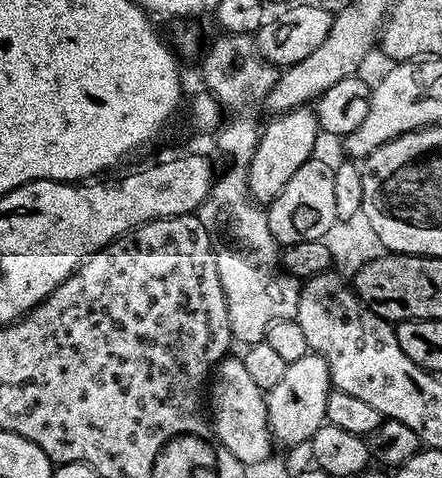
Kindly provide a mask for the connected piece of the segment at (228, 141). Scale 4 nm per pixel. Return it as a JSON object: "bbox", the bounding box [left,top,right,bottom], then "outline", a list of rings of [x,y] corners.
{"bbox":[196,33,302,346],"outline":[[[226,33],[218,35],[206,53],[206,62],[202,65],[202,77],[206,80],[205,88],[218,100],[227,114],[235,113],[238,117],[227,116],[216,130],[218,149],[230,160],[231,169],[217,174],[214,186],[208,191],[204,203],[196,215],[200,223],[210,233],[210,240],[214,242],[216,255],[216,272],[220,275],[220,287],[224,287],[224,295],[228,303],[228,323],[230,335],[235,342],[242,341],[243,346],[255,345],[258,341],[266,340],[268,327],[277,321],[293,321],[296,307],[300,303],[302,286],[299,278],[287,273],[280,264],[280,246],[274,240],[272,231],[268,227],[266,209],[251,197],[248,191],[248,175],[246,174],[252,155],[258,146],[260,125],[257,125],[250,116],[265,102],[278,81],[279,70],[269,65],[258,53],[257,44],[249,36],[241,33]]]}

